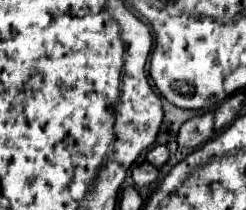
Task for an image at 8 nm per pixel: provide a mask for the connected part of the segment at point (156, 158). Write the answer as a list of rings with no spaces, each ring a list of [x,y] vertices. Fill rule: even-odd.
[[[154,146],[154,148],[150,148],[148,150],[148,154],[146,154],[146,160],[150,162],[150,164],[154,164],[156,168],[162,168],[164,164],[166,164],[166,160],[168,160],[168,148],[166,146]]]

